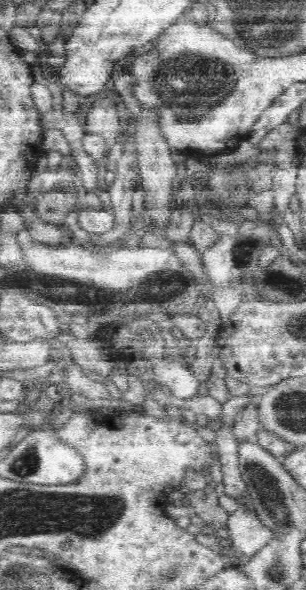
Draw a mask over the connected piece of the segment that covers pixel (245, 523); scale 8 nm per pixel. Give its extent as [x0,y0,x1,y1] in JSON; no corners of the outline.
[227,508,275,562]

